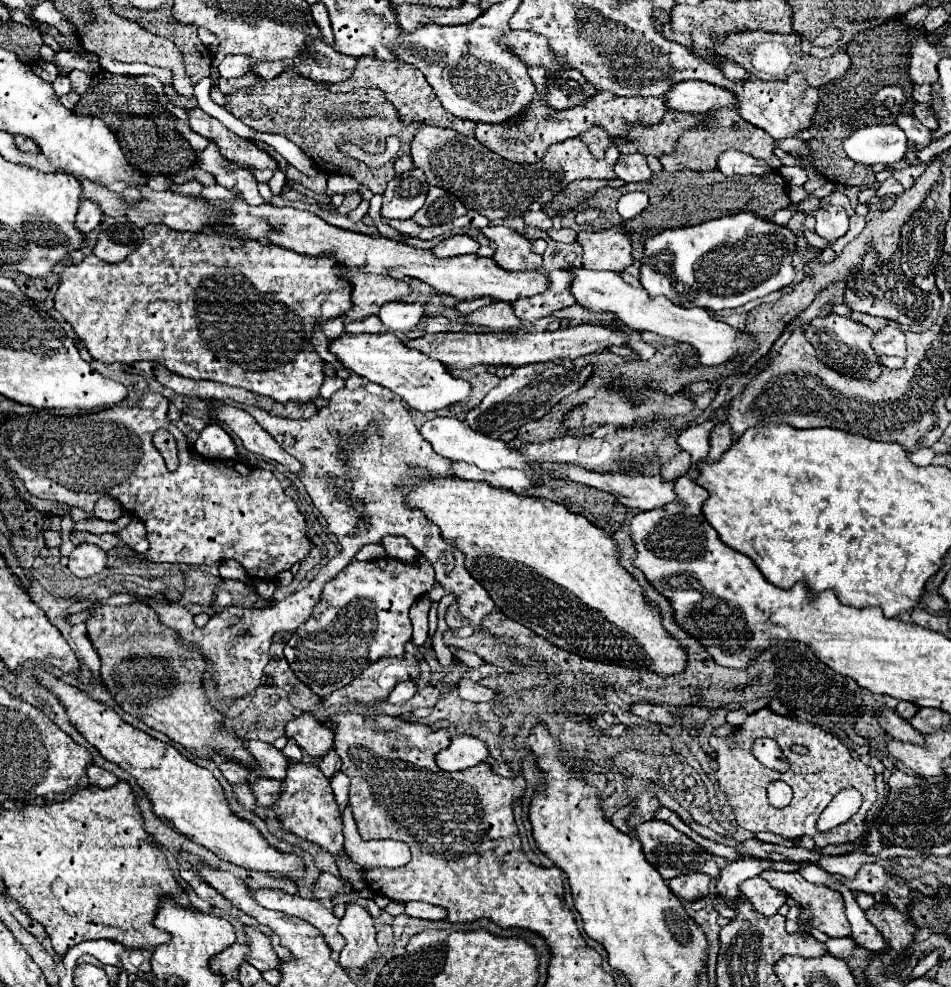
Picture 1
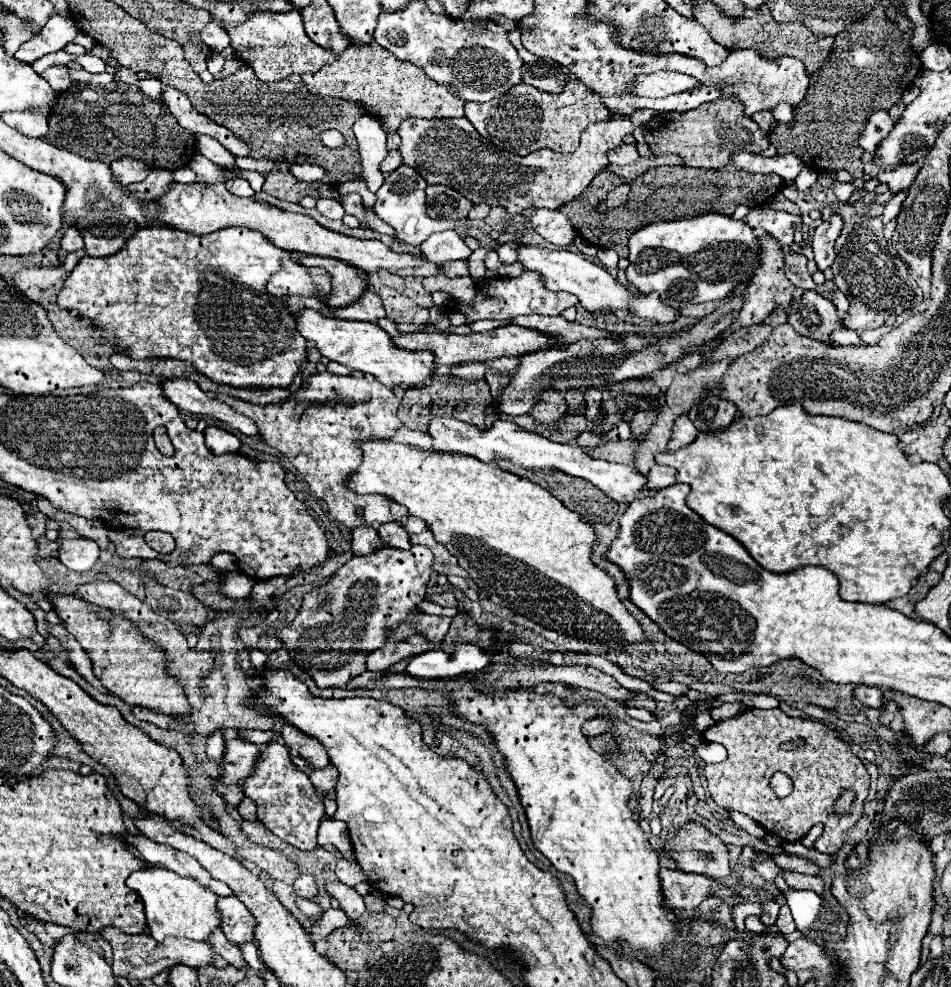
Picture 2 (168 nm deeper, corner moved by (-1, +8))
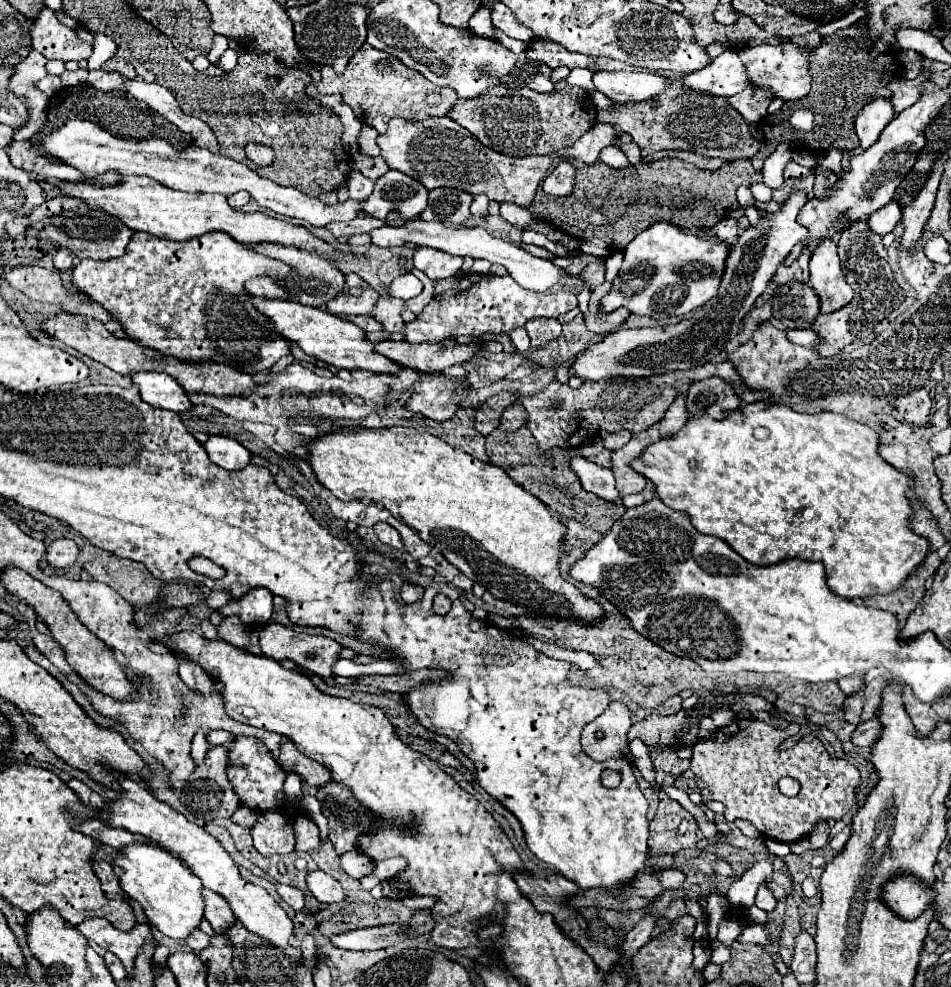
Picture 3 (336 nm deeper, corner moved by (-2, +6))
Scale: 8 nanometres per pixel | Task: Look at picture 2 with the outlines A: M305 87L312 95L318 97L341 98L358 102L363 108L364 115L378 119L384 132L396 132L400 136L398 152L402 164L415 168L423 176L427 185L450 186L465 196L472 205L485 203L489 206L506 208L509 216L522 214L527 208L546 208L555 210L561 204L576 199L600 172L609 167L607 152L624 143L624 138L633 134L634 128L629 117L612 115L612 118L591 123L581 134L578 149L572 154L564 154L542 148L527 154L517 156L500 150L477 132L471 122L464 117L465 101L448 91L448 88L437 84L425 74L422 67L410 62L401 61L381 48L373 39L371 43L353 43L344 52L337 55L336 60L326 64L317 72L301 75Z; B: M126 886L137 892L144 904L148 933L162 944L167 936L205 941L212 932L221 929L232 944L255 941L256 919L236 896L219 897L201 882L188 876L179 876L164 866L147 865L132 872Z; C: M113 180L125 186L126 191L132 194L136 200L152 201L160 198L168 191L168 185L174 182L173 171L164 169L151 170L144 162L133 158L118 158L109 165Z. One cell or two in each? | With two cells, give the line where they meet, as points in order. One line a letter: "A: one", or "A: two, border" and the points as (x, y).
A: two, border (463, 117), (424, 118), (410, 116), (405, 118), (395, 130)
B: two, border (218, 896), (215, 905), (218, 908), (220, 928)
C: two, border (151, 170), (142, 181), (129, 183), (125, 187)

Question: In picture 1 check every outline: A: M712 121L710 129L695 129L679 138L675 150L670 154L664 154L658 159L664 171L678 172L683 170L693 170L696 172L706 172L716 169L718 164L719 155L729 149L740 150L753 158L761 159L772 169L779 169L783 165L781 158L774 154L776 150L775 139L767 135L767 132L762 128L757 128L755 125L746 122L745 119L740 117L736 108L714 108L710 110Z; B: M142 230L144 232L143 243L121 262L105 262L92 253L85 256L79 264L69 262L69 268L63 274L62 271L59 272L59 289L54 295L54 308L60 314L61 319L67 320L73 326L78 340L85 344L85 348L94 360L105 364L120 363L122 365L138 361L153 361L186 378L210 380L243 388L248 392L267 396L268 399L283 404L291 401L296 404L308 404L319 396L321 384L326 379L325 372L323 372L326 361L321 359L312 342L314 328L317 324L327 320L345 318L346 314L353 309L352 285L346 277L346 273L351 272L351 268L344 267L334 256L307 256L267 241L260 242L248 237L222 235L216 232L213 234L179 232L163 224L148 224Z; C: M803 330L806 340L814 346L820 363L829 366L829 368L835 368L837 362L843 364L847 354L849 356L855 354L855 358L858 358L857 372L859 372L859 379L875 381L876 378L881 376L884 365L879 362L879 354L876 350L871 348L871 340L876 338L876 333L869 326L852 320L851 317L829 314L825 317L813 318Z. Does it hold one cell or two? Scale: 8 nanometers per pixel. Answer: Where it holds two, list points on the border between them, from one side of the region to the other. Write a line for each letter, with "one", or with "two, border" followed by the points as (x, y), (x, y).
A: one
B: one
C: one

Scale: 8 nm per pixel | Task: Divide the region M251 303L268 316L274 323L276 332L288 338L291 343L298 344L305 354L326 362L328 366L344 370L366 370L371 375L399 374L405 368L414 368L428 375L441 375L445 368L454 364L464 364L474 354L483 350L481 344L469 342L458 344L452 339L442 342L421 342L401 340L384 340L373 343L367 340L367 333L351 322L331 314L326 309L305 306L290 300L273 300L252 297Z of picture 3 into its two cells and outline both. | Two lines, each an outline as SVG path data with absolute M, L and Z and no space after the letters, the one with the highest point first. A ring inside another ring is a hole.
M252 297L251 303L268 316L274 323L276 332L288 338L291 343L298 344L305 354L326 362L328 366L344 370L366 370L371 375L399 374L405 370L401 363L393 362L384 354L377 352L374 343L367 340L367 333L351 322L331 314L326 309L305 306L290 300L273 300Z
M387 339L374 343L374 348L393 362L401 363L404 368L414 368L428 375L441 375L445 368L464 364L483 350L477 342L458 344L452 339L437 343Z

